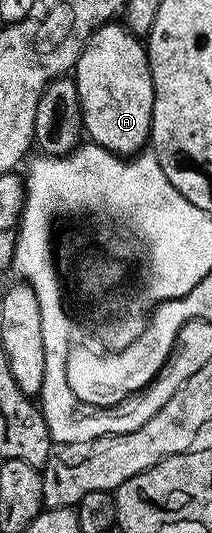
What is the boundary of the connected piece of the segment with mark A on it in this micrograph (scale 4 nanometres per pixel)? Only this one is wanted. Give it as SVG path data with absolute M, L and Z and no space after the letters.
M108 23L87 40L73 70L83 112L83 127L92 142L121 157L130 157L151 140L153 79L144 42L122 23Z

